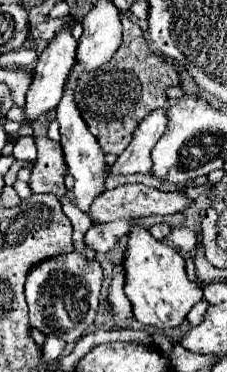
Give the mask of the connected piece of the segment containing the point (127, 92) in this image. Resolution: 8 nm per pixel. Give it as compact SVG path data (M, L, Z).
M121 18L123 22L123 44L113 54L111 62L99 66L95 74L83 74L83 82L79 84L77 102L81 114L95 138L99 140L103 152L107 154L123 154L123 150L131 142L131 134L139 124L139 118L147 114L147 110L155 110L167 104L165 88L179 84L177 68L167 62L161 54L153 52L143 38L143 32L137 24Z

